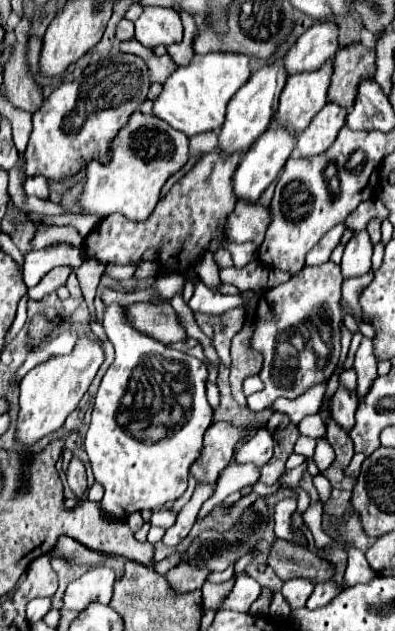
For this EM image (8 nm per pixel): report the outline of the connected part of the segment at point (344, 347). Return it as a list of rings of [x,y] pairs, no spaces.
[[[342,321],[342,325],[341,325],[341,354],[340,354],[340,359],[339,359],[338,365],[334,371],[334,374],[336,374],[342,368],[343,363],[344,363],[345,359],[347,358],[352,336],[353,336],[353,334],[344,326],[344,323]]]

